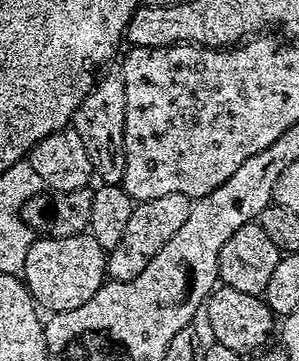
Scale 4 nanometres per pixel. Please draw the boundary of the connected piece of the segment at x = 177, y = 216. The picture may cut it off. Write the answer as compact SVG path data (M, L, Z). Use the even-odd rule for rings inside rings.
M165 194L162 198L150 198L139 201L130 214L130 222L122 233L122 242L110 249L106 256L106 276L108 280L129 280L138 278L146 266L150 266L150 258L178 234L178 229L190 218L193 197L186 194Z

